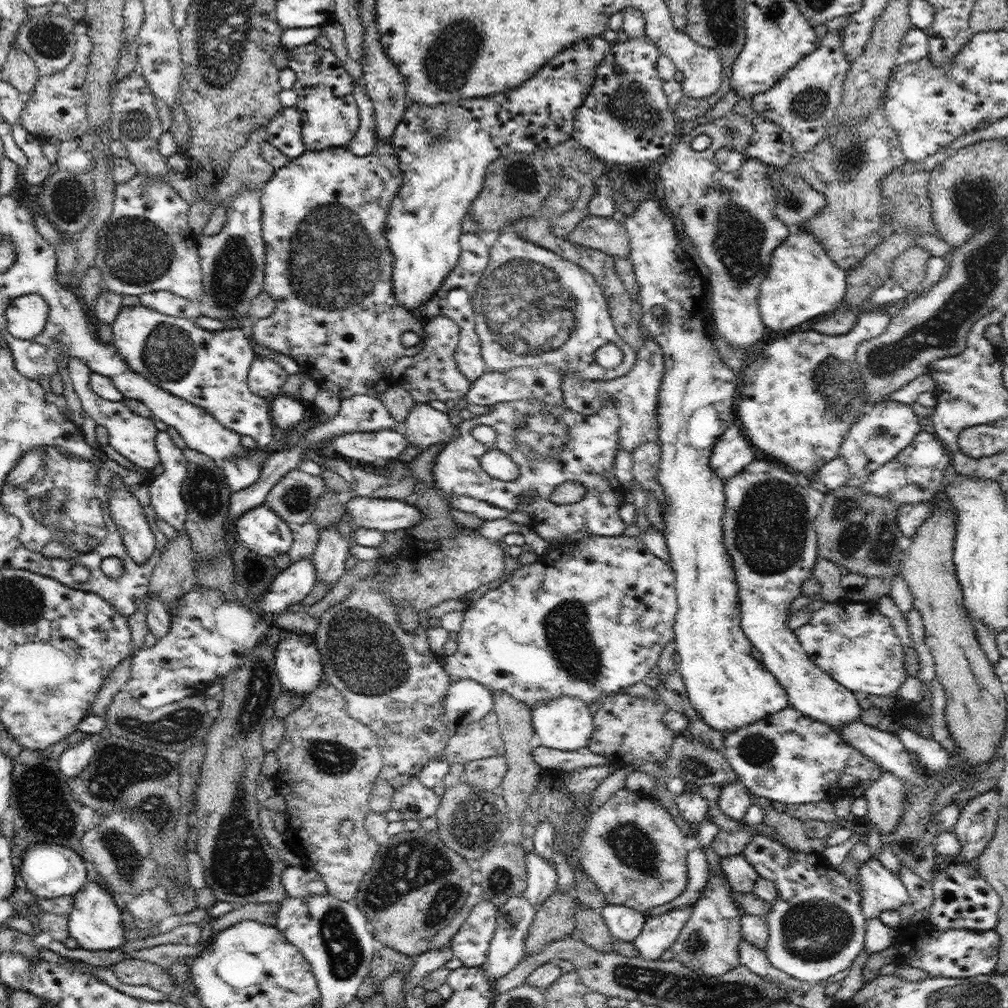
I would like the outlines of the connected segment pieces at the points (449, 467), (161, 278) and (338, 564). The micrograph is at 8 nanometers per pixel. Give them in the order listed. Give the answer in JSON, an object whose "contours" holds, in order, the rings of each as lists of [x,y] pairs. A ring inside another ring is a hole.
{"contours":[[[[518,400],[516,402],[500,402],[494,404],[491,410],[483,415],[464,420],[458,427],[459,438],[446,445],[436,456],[432,476],[434,486],[438,488],[438,494],[442,498],[448,496],[470,496],[476,500],[484,500],[493,504],[493,511],[506,509],[510,512],[528,511],[536,533],[546,542],[562,544],[566,542],[566,536],[578,530],[586,531],[588,534],[600,536],[622,535],[626,529],[626,523],[619,515],[620,506],[625,502],[625,494],[628,489],[624,488],[618,478],[614,476],[614,457],[619,448],[620,416],[616,412],[616,406],[612,400],[606,400],[606,404],[596,414],[578,414],[574,410],[569,411],[564,417],[552,410],[544,409],[544,404],[538,400]],[[486,424],[496,431],[496,442],[494,448],[509,455],[517,464],[520,473],[516,480],[502,481],[496,479],[480,467],[480,456],[491,449],[478,442],[472,436],[472,428]],[[563,482],[579,482],[586,485],[588,491],[581,501],[570,504],[557,504],[550,501],[553,490],[556,490]]],[[[136,174],[128,182],[116,184],[110,218],[98,230],[98,252],[94,265],[100,269],[104,288],[116,294],[140,297],[152,291],[168,291],[190,303],[200,303],[204,294],[197,236],[188,224],[189,204],[166,182],[164,176],[142,178]]],[[[332,525],[319,530],[318,545],[312,557],[318,582],[324,582],[331,588],[344,575],[350,546],[351,542],[340,533],[338,527]]]]}

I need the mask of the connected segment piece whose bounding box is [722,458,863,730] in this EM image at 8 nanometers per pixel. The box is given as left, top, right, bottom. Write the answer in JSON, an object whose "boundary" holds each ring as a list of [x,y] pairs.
{"boundary":[[[770,458],[754,459],[734,477],[724,477],[723,486],[726,497],[726,510],[722,520],[724,545],[734,565],[743,633],[762,653],[761,662],[784,687],[792,707],[807,717],[832,725],[836,730],[844,727],[846,723],[858,721],[863,709],[860,708],[854,693],[816,665],[798,642],[796,633],[786,626],[792,602],[800,596],[804,582],[813,576],[818,557],[815,518],[820,512],[821,504],[810,498],[808,489],[796,481],[790,469],[782,462]]]}

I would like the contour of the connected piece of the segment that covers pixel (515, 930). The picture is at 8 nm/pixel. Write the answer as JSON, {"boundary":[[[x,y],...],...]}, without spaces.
{"boundary":[[[514,895],[504,903],[497,907],[497,926],[495,934],[491,938],[486,962],[482,964],[488,977],[490,984],[494,985],[500,977],[510,973],[510,969],[518,965],[518,961],[522,959],[524,946],[526,946],[526,936],[529,935],[531,927],[536,915],[536,909],[533,907],[523,895]]]}

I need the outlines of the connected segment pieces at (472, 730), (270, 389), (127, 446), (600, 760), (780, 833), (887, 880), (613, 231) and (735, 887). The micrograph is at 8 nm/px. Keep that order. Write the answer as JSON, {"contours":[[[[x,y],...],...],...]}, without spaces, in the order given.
{"contours":[[[[493,710],[480,721],[450,733],[442,758],[451,765],[466,764],[488,756],[505,756],[505,744]]],[[[256,355],[249,369],[247,386],[254,394],[266,398],[279,394],[288,379],[287,373],[268,356]]],[[[72,358],[68,363],[72,385],[78,397],[80,398],[81,407],[84,412],[95,420],[98,425],[107,428],[110,435],[109,445],[117,453],[125,456],[140,469],[152,469],[160,464],[160,457],[155,446],[155,439],[159,431],[154,425],[154,421],[144,416],[140,416],[132,411],[123,401],[112,402],[98,396],[89,386],[89,377],[92,372],[82,362]]],[[[541,745],[533,748],[532,756],[534,761],[541,768],[552,770],[562,770],[570,772],[580,772],[590,766],[609,766],[609,759],[604,755],[594,754],[589,749],[589,745],[578,750],[563,751],[560,749],[548,748]]],[[[752,794],[751,798],[753,798],[752,802],[757,803],[765,810],[762,823],[774,829],[776,837],[780,839],[781,843],[784,842],[786,848],[796,852],[814,852],[822,855],[826,848],[824,845],[826,837],[810,838],[802,821],[784,812],[776,811],[768,798],[756,797]]],[[[871,858],[858,869],[860,874],[860,896],[862,897],[862,915],[868,920],[870,918],[878,918],[882,911],[898,909],[898,907],[909,902],[909,894],[902,882],[901,878],[896,873],[882,866],[879,860]]],[[[585,216],[567,240],[588,249],[601,250],[612,257],[630,258],[630,238],[625,225],[612,217]]],[[[742,853],[737,856],[721,858],[720,865],[733,894],[754,892],[754,885],[756,885],[759,873],[750,866]]]]}

